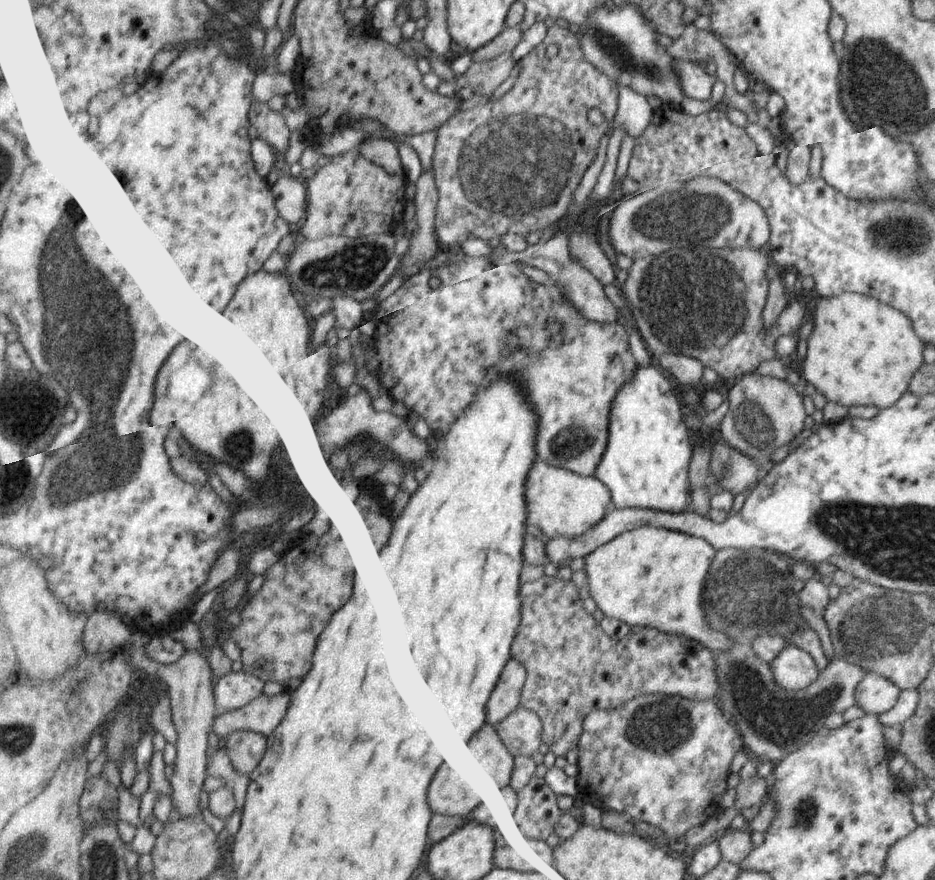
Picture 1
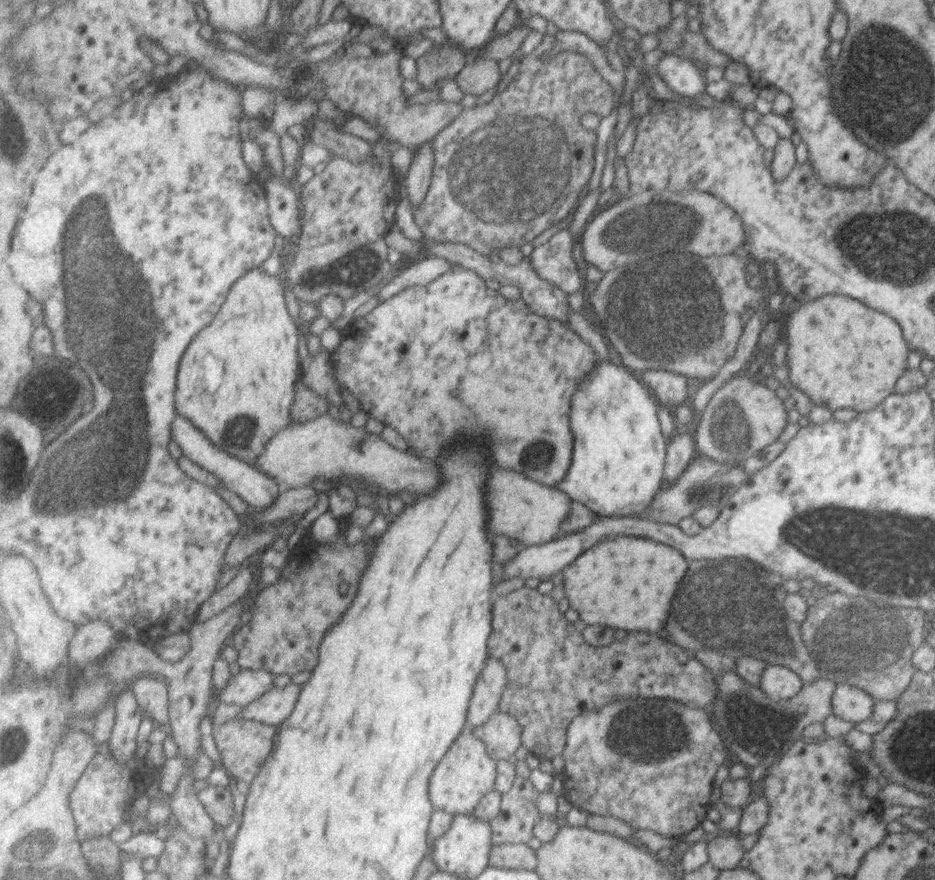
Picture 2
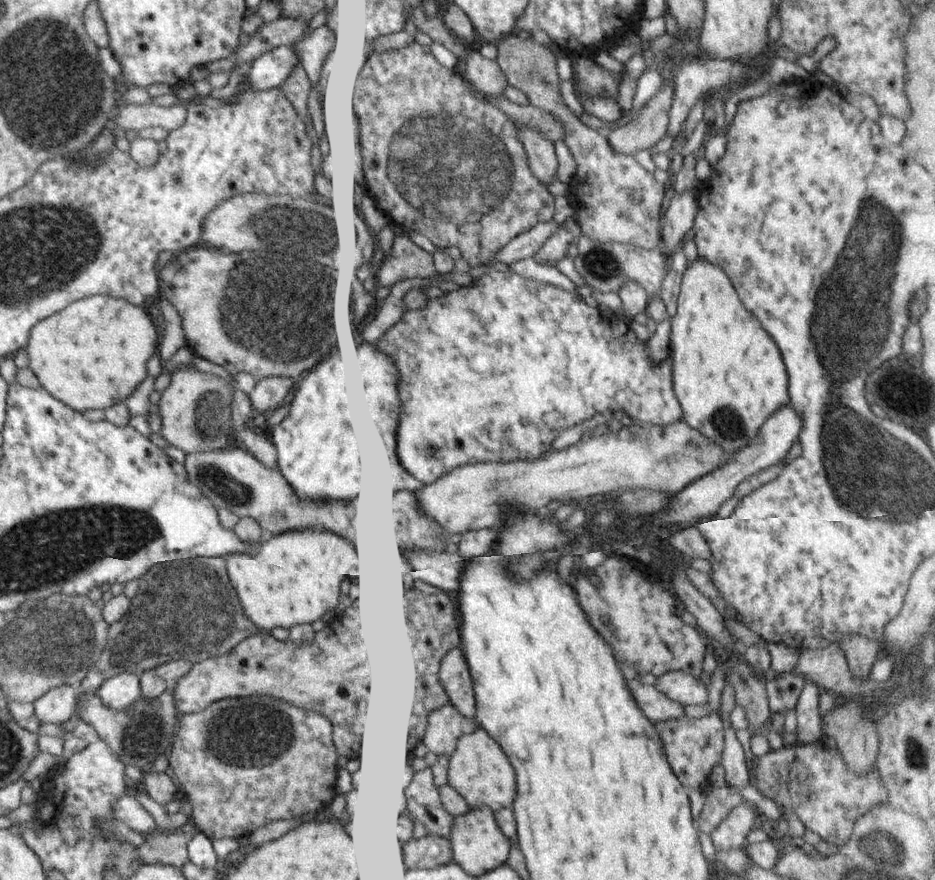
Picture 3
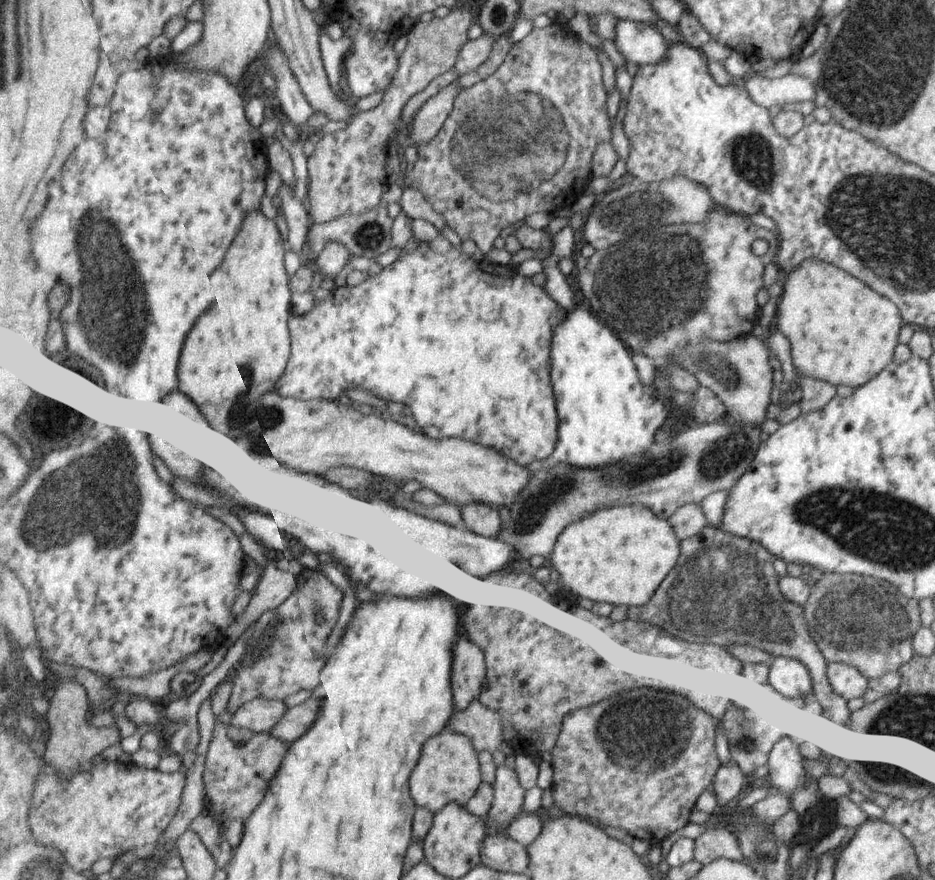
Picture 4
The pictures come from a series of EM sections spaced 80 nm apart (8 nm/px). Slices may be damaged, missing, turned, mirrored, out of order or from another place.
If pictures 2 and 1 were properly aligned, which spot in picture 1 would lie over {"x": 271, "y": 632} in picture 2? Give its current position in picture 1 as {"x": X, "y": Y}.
{"x": 269, "y": 636}

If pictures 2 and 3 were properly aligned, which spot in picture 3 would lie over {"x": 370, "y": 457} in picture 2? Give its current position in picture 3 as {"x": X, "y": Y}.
{"x": 593, "y": 456}

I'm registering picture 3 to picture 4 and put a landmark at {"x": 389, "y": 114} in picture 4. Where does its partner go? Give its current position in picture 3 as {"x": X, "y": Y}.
{"x": 578, "y": 138}

